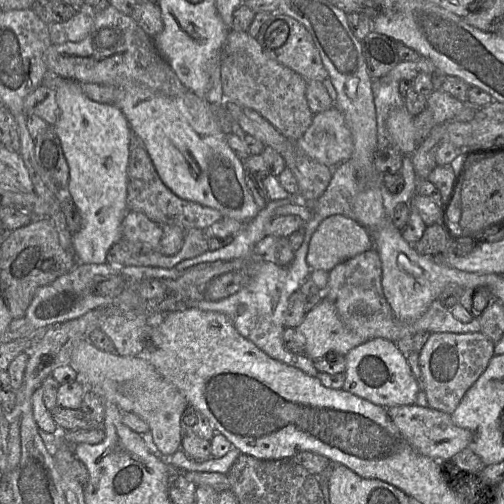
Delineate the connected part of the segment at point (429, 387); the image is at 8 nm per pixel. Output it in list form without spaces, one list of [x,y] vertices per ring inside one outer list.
[[[481,332],[431,333],[419,353],[424,391],[429,407],[451,415],[468,389],[486,370],[494,356],[494,346],[492,340]]]

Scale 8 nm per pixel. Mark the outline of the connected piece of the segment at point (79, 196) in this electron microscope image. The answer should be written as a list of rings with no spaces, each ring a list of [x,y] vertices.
[[[52,74],[45,86],[55,90],[59,116],[53,127],[69,167],[66,194],[77,207],[82,225],[72,236],[78,263],[104,264],[113,244],[123,238],[122,221],[127,214],[127,185],[131,128],[113,104],[89,99],[79,82]]]

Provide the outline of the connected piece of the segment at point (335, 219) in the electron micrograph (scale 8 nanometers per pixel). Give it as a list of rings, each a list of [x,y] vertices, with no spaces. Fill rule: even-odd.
[[[331,215],[313,233],[306,256],[312,270],[329,272],[336,265],[373,249],[369,231],[356,220]]]

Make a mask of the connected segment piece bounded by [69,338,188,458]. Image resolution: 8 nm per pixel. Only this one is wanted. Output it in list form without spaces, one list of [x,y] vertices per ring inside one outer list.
[[[85,338],[74,347],[69,365],[80,376],[81,383],[86,388],[104,400],[115,403],[121,411],[138,415],[148,424],[148,440],[156,453],[169,458],[181,449],[183,433],[180,419],[188,407],[188,402],[180,391],[146,360],[137,356],[120,356],[101,351]]]

